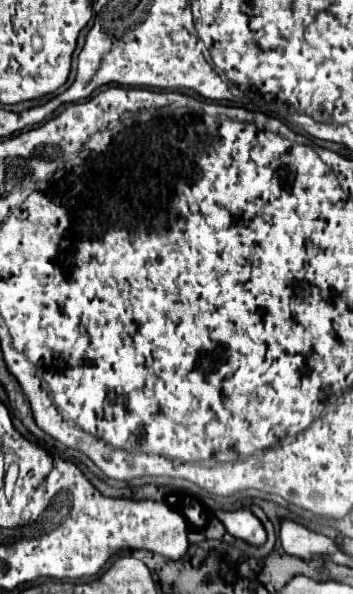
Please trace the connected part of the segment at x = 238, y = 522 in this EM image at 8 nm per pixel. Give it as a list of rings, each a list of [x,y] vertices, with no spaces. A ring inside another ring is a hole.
[[[248,509],[240,511],[214,511],[214,515],[224,523],[226,531],[236,537],[246,541],[248,545],[260,547],[266,543],[266,529],[258,517],[254,517]]]

